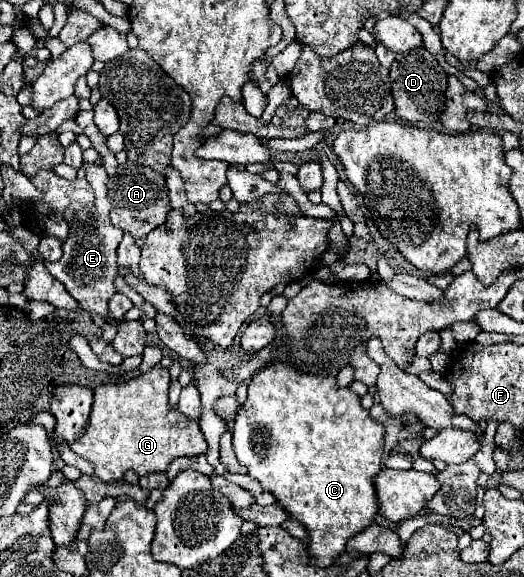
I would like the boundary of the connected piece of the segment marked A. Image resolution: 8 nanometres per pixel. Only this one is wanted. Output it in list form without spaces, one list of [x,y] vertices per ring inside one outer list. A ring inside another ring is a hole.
[[[126,160],[124,164],[118,164],[116,172],[108,178],[106,186],[108,186],[108,198],[112,202],[112,212],[110,212],[112,224],[132,234],[134,238],[144,238],[148,232],[164,224],[168,212],[172,210],[168,200],[166,178],[148,166],[136,164],[134,160]]]

